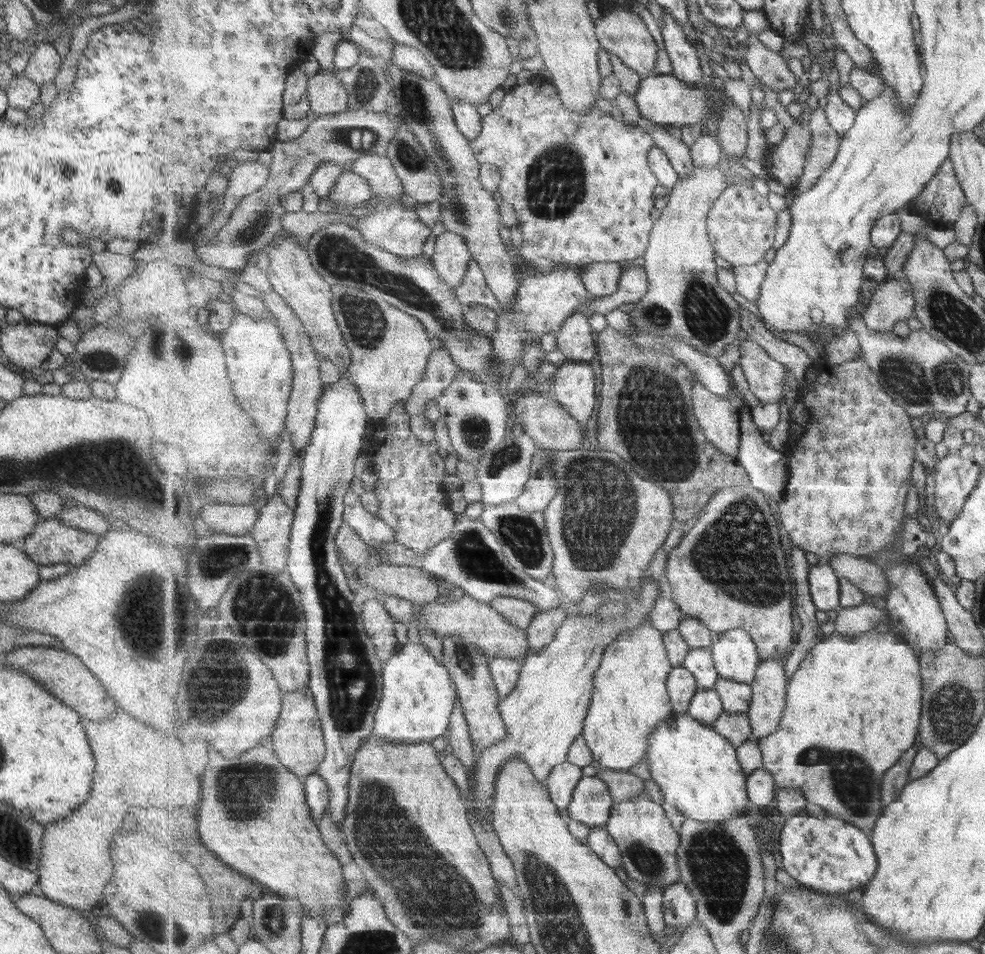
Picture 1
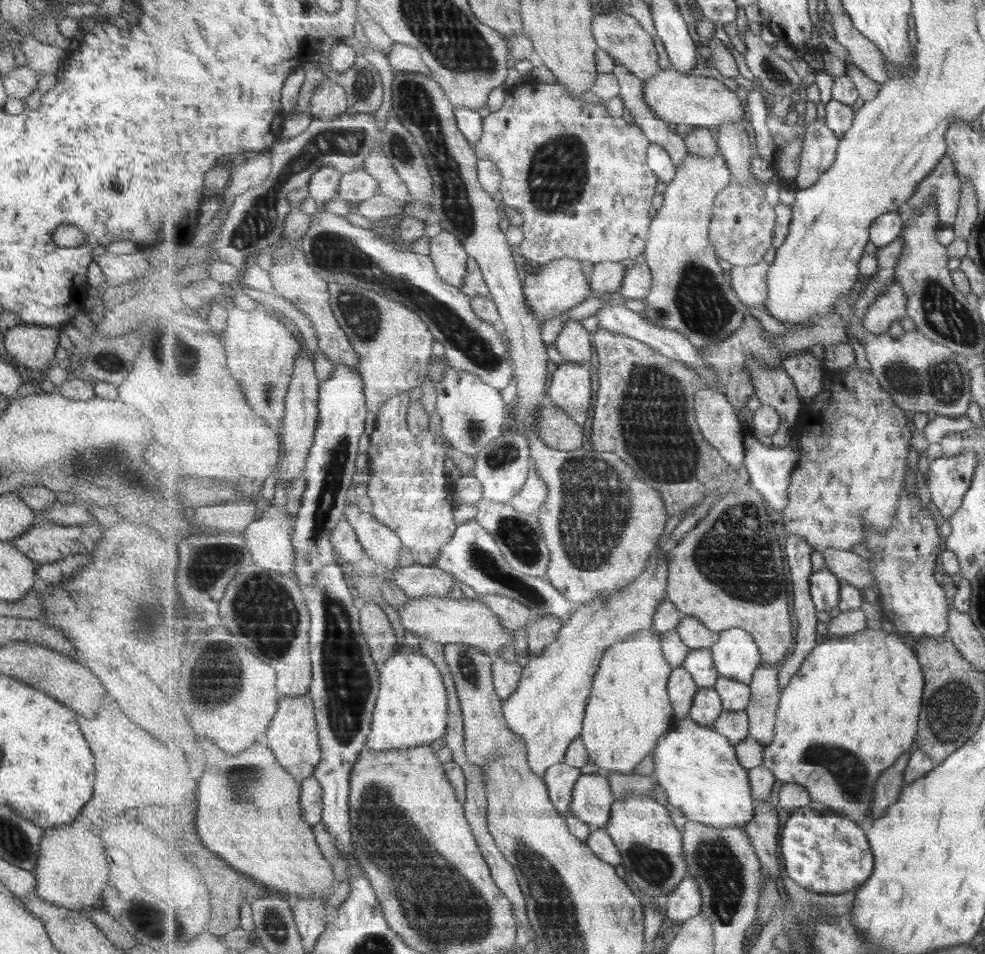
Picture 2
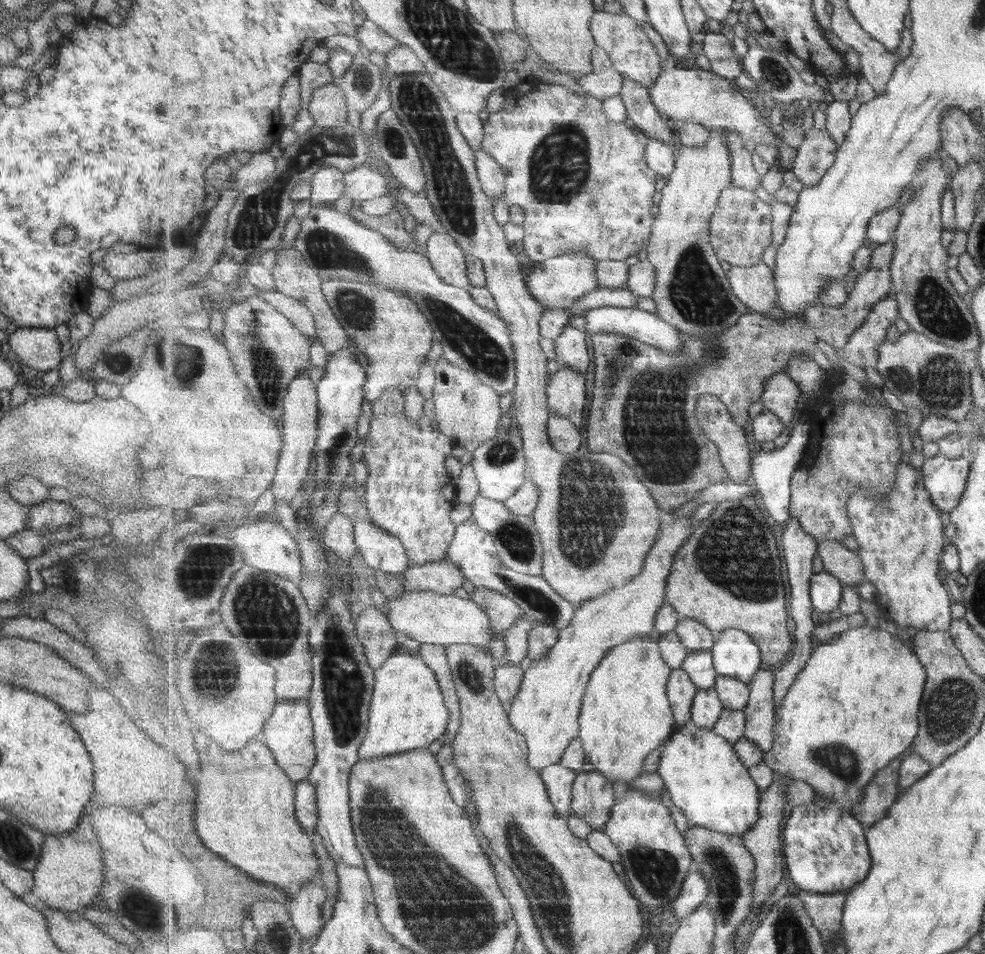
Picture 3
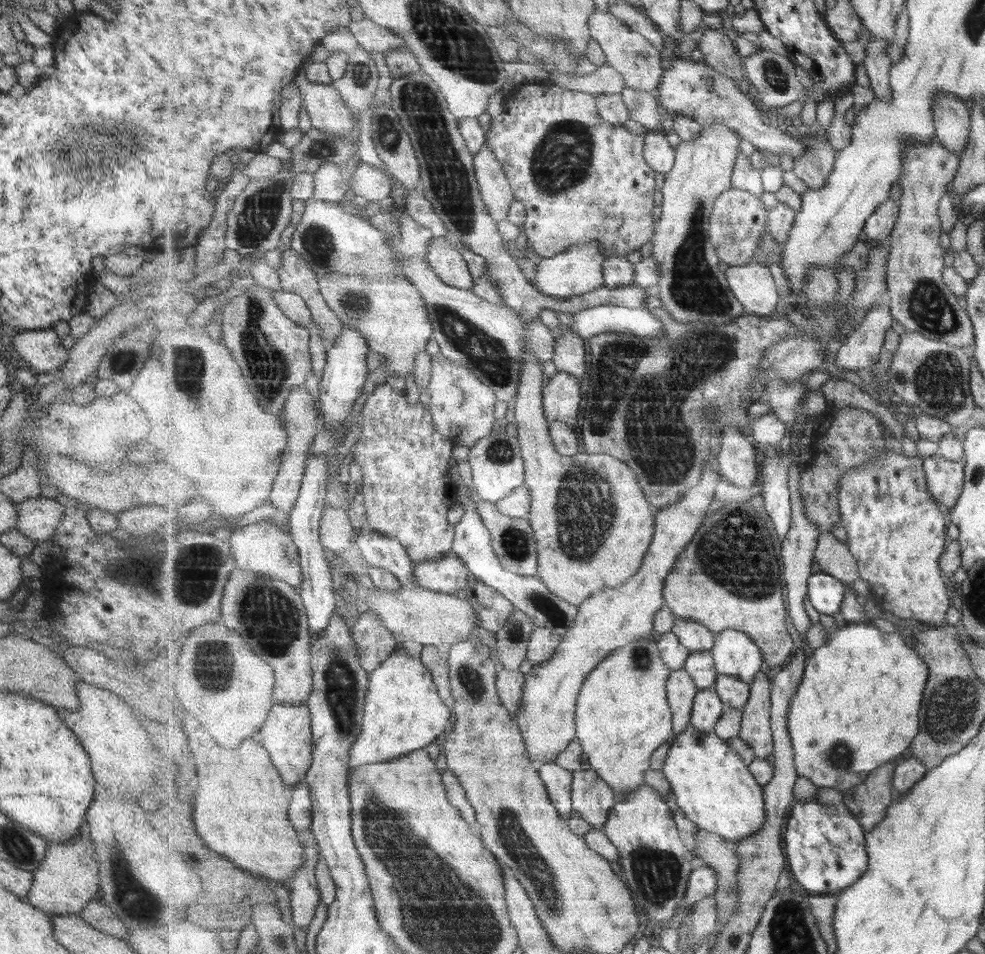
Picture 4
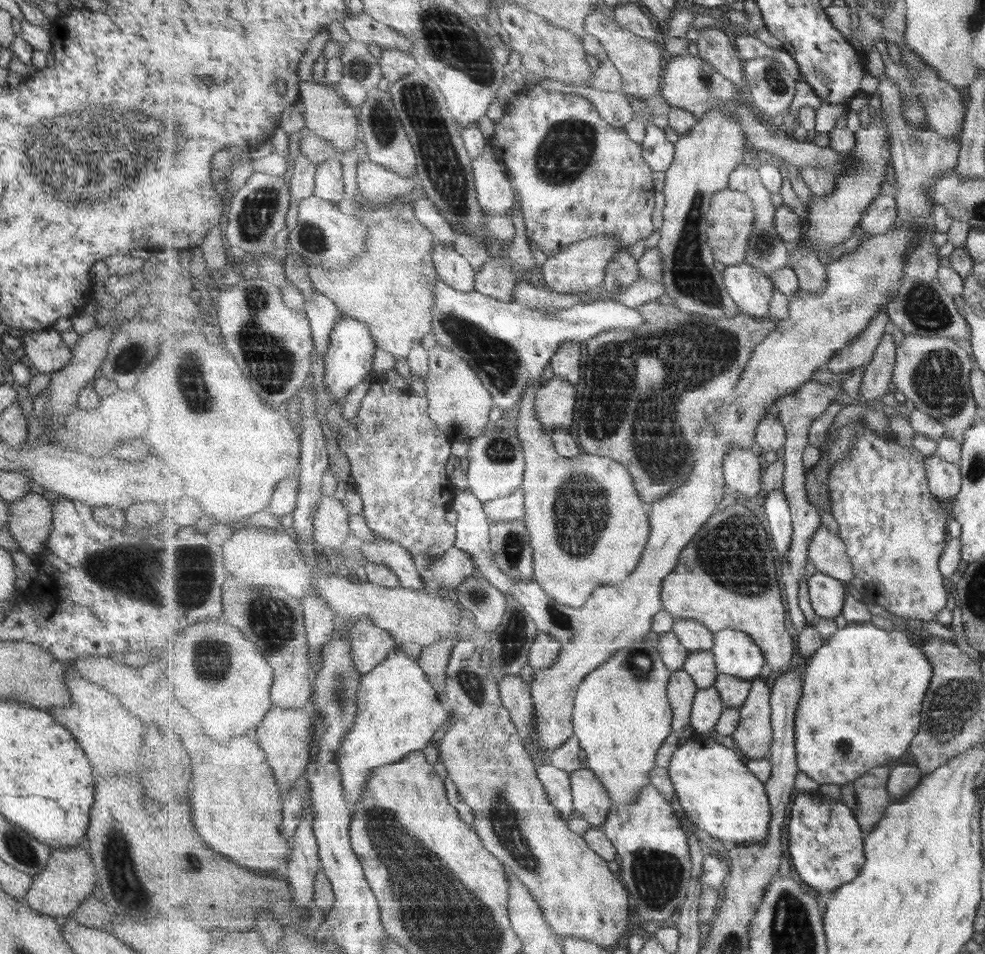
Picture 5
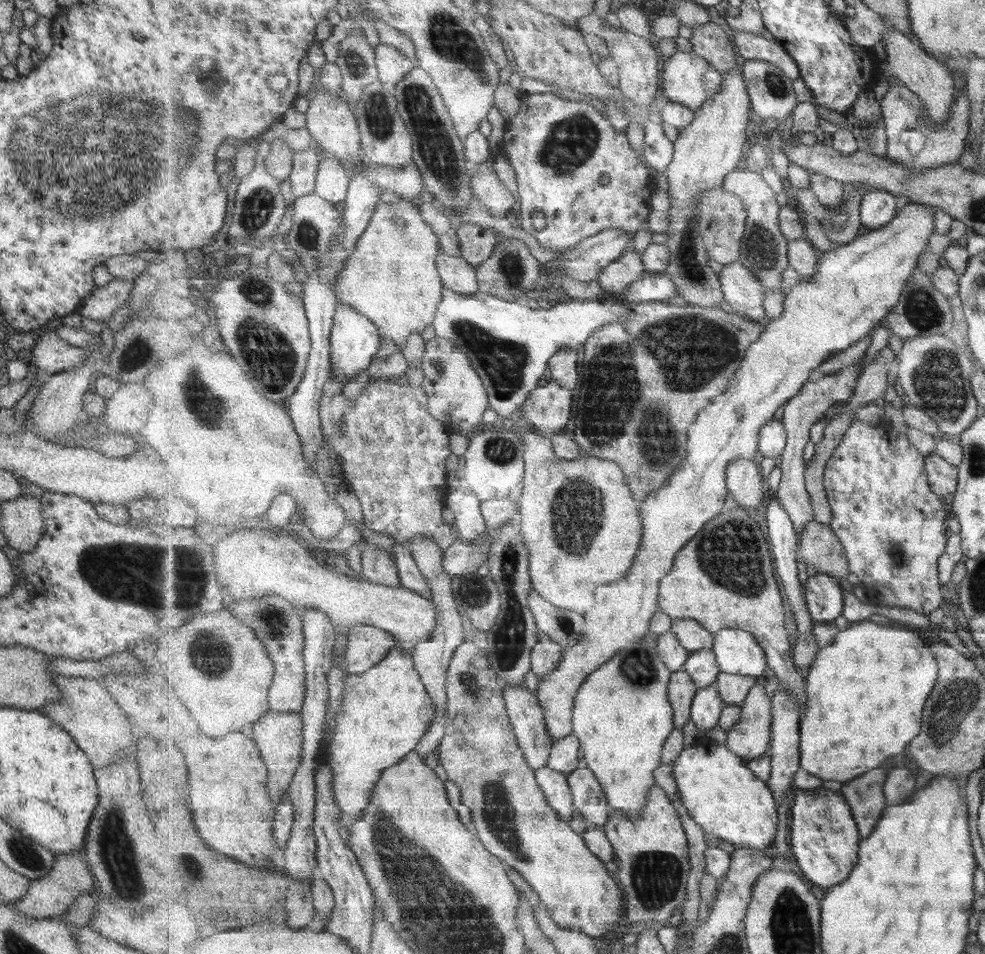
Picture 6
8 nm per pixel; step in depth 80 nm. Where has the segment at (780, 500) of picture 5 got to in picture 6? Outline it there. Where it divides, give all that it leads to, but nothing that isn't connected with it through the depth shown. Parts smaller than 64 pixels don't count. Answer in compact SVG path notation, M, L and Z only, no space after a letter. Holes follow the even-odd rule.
M776 495L767 505L766 511L769 540L771 540L771 546L775 555L775 566L777 566L777 572L779 572L779 576L781 576L781 583L783 583L784 592L788 596L789 609L792 611L792 616L795 619L798 633L811 632L816 622L810 613L808 602L806 601L806 595L803 595L805 594L806 589L803 589L803 586L801 586L801 580L799 580L797 561L800 557L800 540L797 531L795 530L789 513L784 509L784 506Z

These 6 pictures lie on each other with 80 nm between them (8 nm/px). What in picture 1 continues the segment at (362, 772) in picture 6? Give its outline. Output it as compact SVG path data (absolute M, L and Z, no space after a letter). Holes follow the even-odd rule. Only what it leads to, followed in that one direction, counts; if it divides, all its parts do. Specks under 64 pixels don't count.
M406 643L391 660L382 664L382 668L384 691L382 702L375 716L373 733L395 744L430 743L439 736L447 736L453 709L458 700L458 692L447 667L439 664L437 658L431 656L427 646L422 643Z

